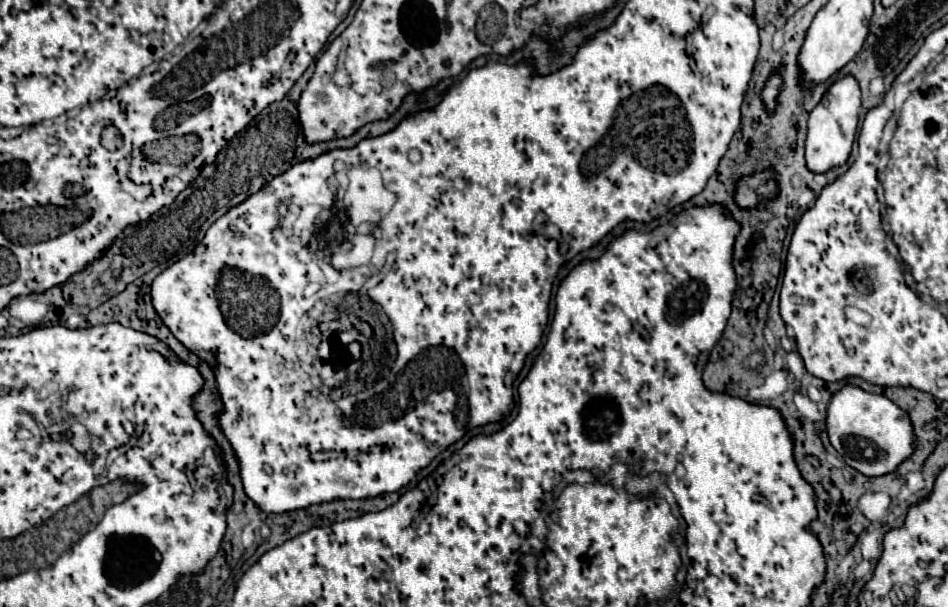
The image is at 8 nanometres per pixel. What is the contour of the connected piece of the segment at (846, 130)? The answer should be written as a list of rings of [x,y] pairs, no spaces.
[[[854,76],[836,80],[810,112],[808,134],[806,134],[806,162],[812,172],[826,172],[832,166],[840,166],[848,160],[856,136],[860,114],[860,86]]]

